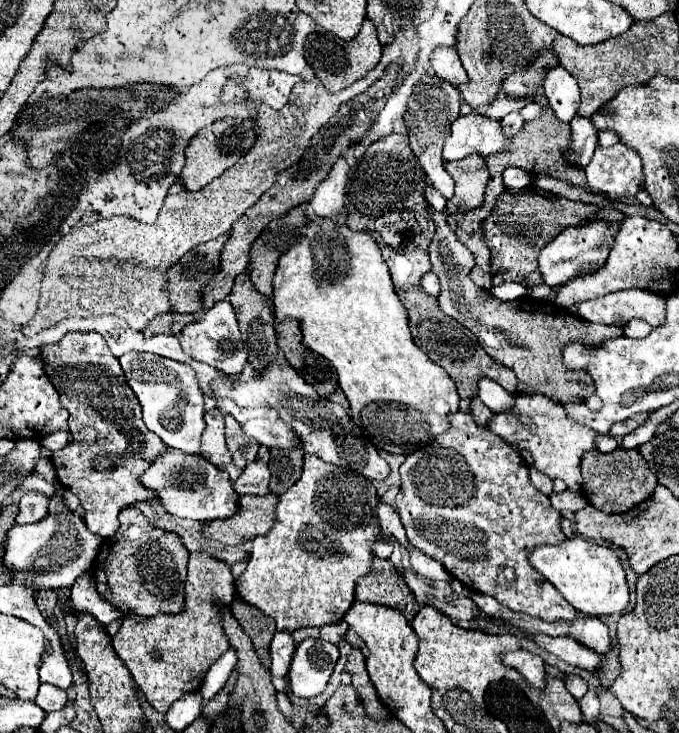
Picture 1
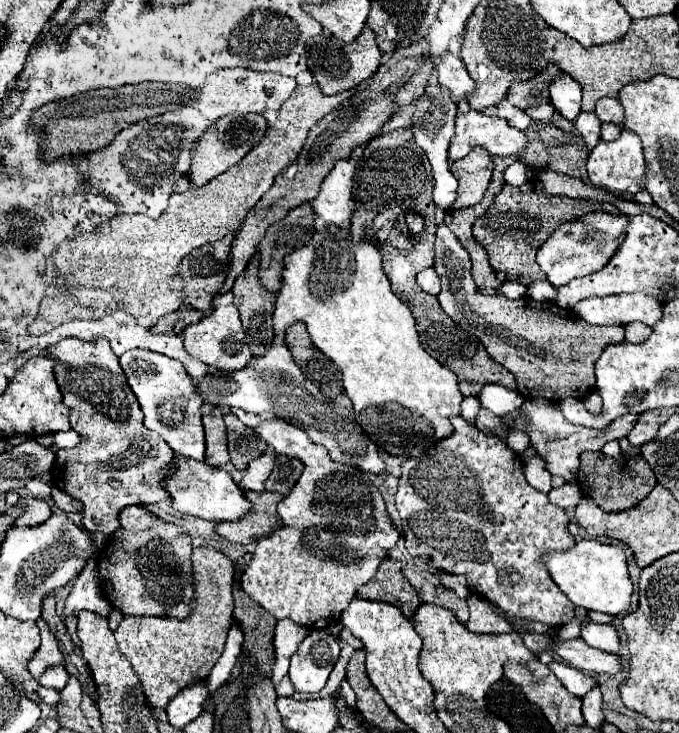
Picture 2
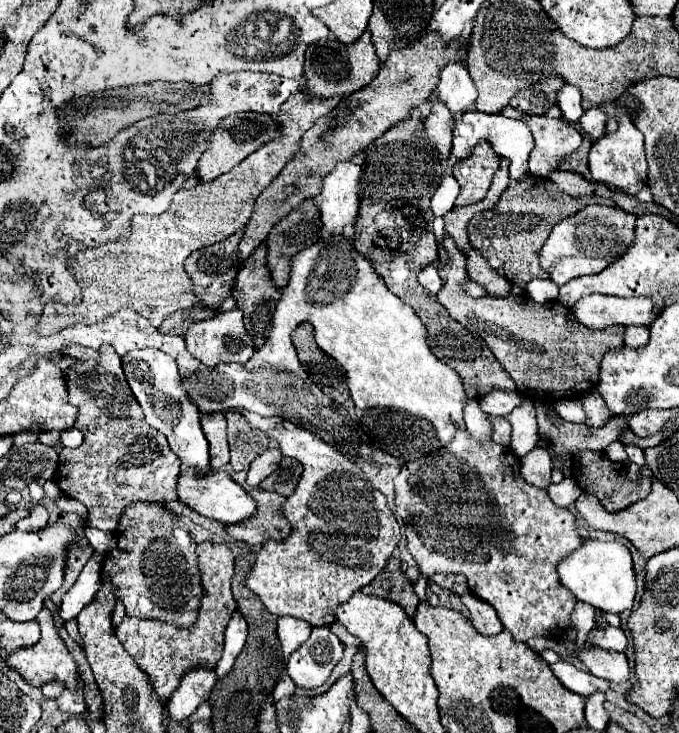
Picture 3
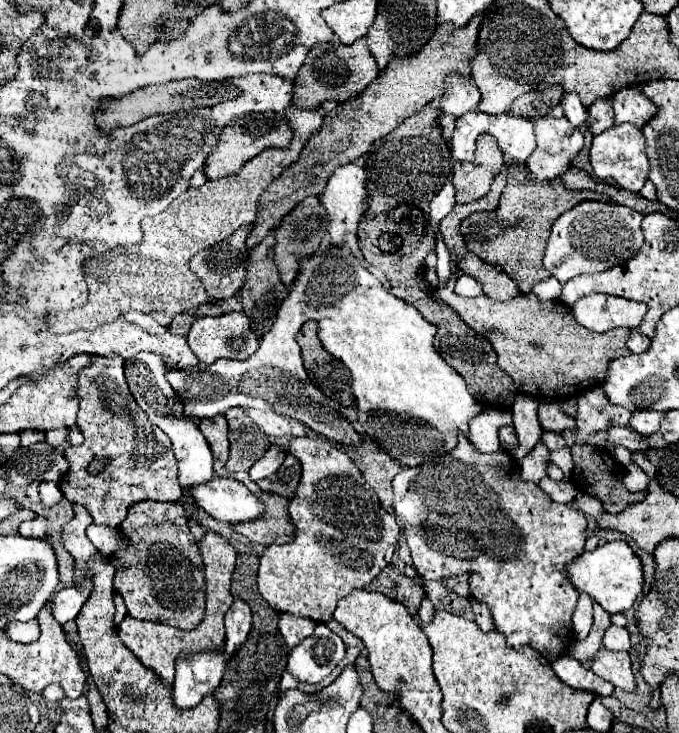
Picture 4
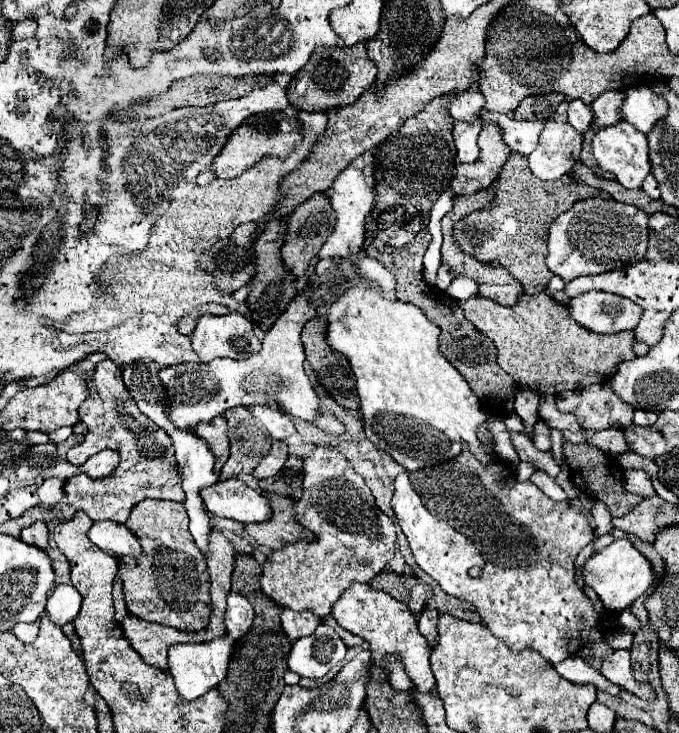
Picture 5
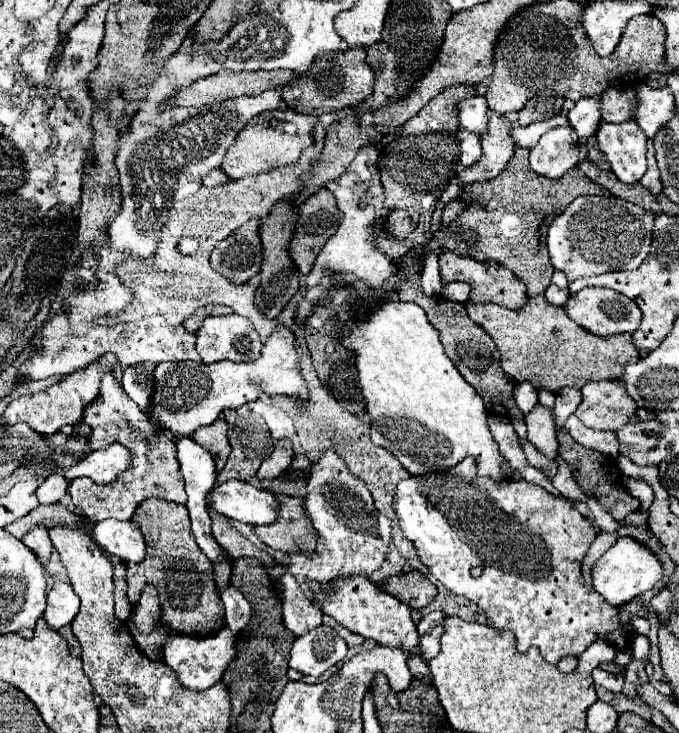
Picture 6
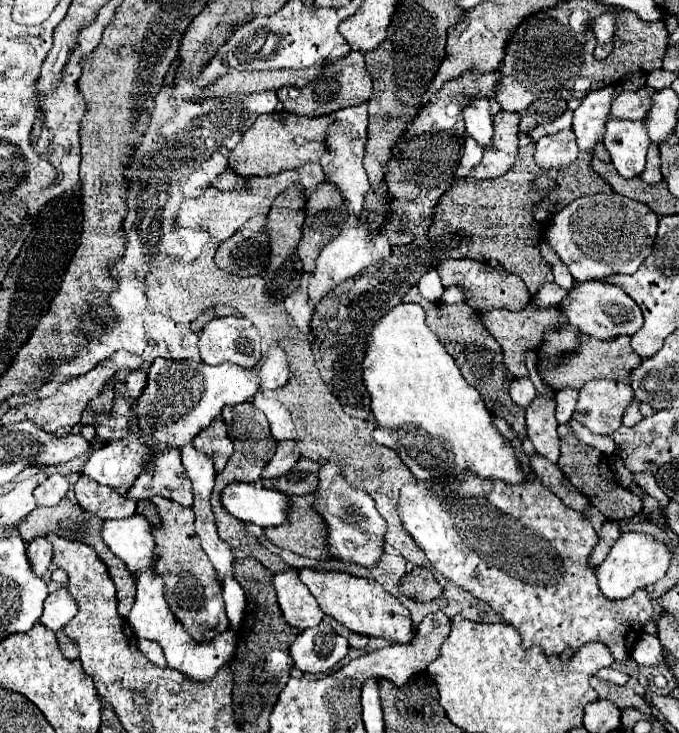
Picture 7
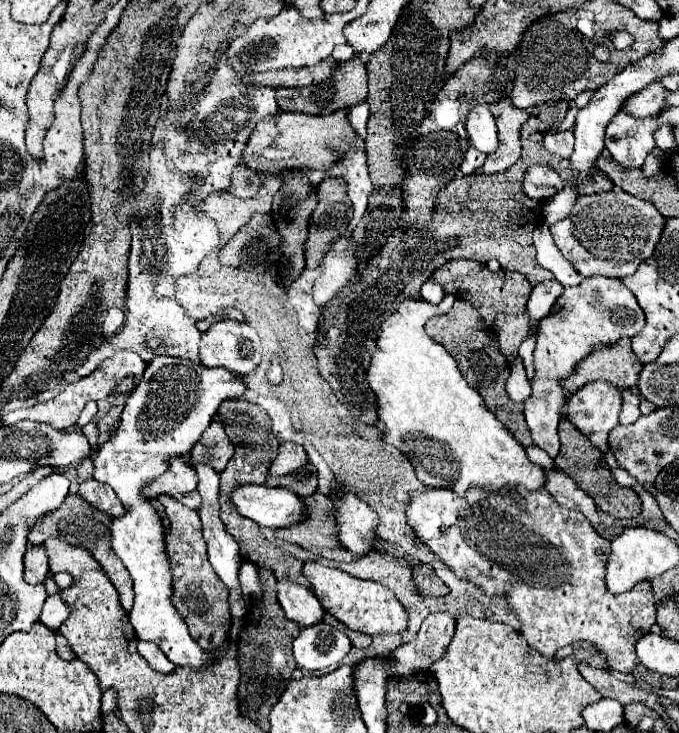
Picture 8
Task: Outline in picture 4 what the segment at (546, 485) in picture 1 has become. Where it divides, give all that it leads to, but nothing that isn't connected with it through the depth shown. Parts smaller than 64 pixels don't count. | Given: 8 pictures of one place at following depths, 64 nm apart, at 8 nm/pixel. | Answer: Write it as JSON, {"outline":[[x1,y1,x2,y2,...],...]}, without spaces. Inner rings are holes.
{"outline":[[538,442,530,454,518,460,520,478,524,481,540,482,548,476,548,462,550,451,542,442]]}

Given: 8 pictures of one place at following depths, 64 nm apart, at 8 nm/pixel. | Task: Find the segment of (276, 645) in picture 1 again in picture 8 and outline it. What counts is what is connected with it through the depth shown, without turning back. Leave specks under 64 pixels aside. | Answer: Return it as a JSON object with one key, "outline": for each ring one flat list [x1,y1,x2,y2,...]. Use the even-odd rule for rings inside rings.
{"outline":[[290,578,278,580,278,602,288,620,296,622,300,628,314,626,324,616,324,610,316,596,306,586,300,586]]}

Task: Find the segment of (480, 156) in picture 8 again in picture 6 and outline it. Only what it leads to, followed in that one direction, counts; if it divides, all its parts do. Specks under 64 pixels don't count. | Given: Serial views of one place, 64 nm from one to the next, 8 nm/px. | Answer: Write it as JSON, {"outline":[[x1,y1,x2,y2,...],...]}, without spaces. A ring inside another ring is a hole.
{"outline":[[460,128,458,130,458,138,460,138,460,162,464,166,470,166,478,160,478,154,480,154,480,140,474,132,468,132,466,128]]}

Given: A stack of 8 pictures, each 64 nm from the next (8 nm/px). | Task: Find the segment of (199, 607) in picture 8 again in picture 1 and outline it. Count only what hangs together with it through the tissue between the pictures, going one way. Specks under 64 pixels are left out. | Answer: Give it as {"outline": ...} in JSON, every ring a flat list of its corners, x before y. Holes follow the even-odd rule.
{"outline":[[134,506,124,508,118,520,120,528,112,538,102,542,100,556,92,566,92,578,96,580,98,594,120,606,124,614,156,616,182,612,188,550,180,538,174,532,154,528,150,520]]}

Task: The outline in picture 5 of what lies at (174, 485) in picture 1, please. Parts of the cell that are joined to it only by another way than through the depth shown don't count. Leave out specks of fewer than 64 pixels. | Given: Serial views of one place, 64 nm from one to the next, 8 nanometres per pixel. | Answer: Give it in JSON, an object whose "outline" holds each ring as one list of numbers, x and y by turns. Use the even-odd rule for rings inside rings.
{"outline":[[238,478,218,480,216,484,202,488,200,498,206,510,218,518,230,518,242,524,254,524,264,522,270,516,268,498,256,490,250,490]]}

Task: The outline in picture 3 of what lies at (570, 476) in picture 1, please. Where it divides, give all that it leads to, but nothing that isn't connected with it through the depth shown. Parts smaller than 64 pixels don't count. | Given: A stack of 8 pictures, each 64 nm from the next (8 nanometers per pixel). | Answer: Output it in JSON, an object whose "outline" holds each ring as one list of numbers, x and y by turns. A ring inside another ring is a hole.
{"outline":[[536,402,534,404,536,408,536,416,538,416,538,434,540,434,540,442,546,440,548,446,546,450,550,452,552,456,552,466,554,468,566,468,572,464,574,460,574,454,576,452,582,452,582,450,604,450,610,442,616,442,620,440,620,436,628,430,628,422,630,422,630,414,620,414,620,416,614,416,608,420,608,424,604,424,602,428,588,428,586,424,572,424,572,422,566,422,562,418,558,420,552,420,550,418,550,412,554,412,552,406,544,404,544,402]]}

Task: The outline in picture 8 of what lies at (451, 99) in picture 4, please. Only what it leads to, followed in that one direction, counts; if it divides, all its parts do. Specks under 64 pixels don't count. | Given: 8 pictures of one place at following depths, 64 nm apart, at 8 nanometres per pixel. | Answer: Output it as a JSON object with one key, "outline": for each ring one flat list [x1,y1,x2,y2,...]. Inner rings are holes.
{"outline":[[484,104,474,106,466,118,466,130,472,144,484,154,492,154,494,148,498,146,498,130,494,122,496,122,494,116]]}

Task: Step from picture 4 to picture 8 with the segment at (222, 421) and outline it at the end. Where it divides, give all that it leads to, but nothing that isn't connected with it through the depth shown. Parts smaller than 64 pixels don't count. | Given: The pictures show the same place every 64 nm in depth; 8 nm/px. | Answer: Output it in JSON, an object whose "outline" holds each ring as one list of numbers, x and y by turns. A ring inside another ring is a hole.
{"outline":[[212,420,212,424,204,430,200,440,190,450,192,460,204,460,206,464,212,464,216,472,222,472,226,468,232,454,234,454,234,446,228,440,220,420]]}

